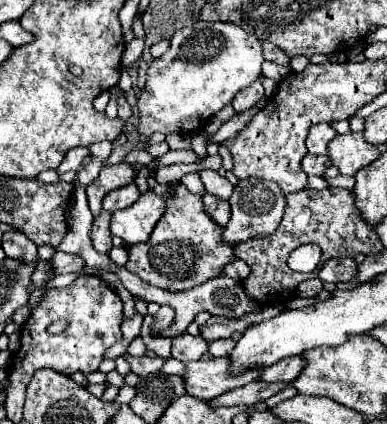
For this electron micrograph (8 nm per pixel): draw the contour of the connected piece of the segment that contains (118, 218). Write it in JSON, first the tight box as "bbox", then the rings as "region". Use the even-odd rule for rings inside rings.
{"bbox":[112,191,164,245],"region":[[[146,191],[134,205],[118,211],[112,217],[112,235],[118,235],[126,245],[148,241],[164,209],[164,199],[154,191]]]}

